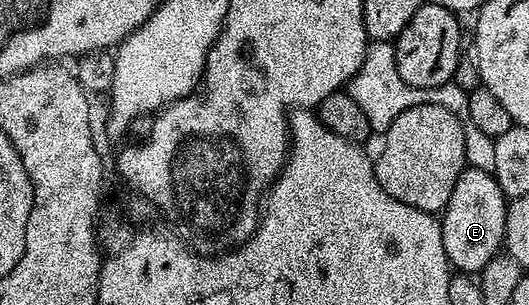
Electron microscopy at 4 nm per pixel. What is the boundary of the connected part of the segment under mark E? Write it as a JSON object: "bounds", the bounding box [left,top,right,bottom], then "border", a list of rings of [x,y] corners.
{"bounds":[441,166,507,273],"border":[[[468,166],[461,171],[441,215],[444,251],[450,264],[463,273],[479,273],[500,252],[505,238],[507,198],[494,176]]]}

